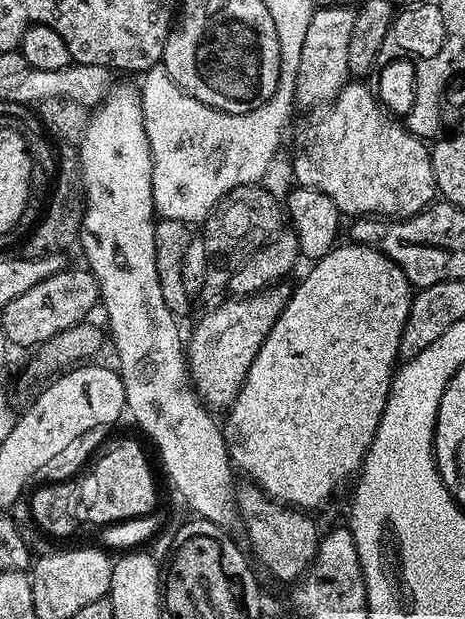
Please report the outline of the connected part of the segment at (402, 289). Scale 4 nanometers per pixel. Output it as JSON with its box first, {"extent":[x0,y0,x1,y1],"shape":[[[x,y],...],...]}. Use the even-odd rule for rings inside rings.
{"extent":[223,242,414,509],"shape":[[[342,242],[334,247],[331,253],[327,253],[327,257],[316,260],[310,267],[313,268],[302,277],[301,284],[292,288],[283,313],[279,313],[271,333],[267,333],[255,361],[251,361],[251,369],[247,373],[232,407],[228,408],[226,415],[229,416],[223,419],[225,444],[229,450],[232,466],[240,474],[242,471],[243,474],[250,475],[253,478],[250,480],[260,487],[269,498],[294,509],[313,509],[309,507],[323,506],[349,478],[350,482],[360,472],[365,455],[379,429],[383,409],[387,405],[389,386],[393,380],[395,364],[399,359],[403,325],[407,321],[407,313],[413,304],[414,296],[403,269],[399,269],[399,265],[395,265],[395,261],[391,261],[391,257],[387,257],[382,251],[376,251],[374,247],[368,247],[362,243]]]}

